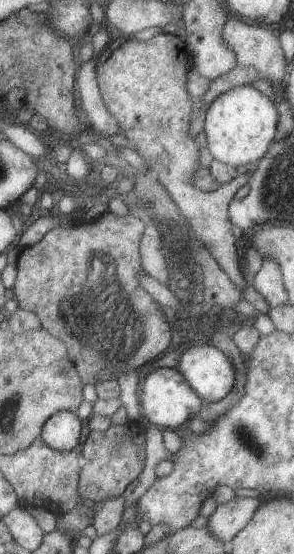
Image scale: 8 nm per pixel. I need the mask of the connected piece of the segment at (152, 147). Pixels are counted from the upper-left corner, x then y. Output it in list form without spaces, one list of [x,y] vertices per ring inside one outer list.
[[[160,33],[147,40],[118,37],[97,57],[99,87],[109,113],[116,117],[122,137],[130,141],[148,170],[164,186],[189,223],[193,236],[213,255],[217,266],[232,281],[232,285],[242,291],[247,286],[242,277],[245,271],[238,265],[228,205],[234,193],[248,183],[250,175],[258,167],[258,161],[252,162],[246,171],[218,185],[215,190],[200,191],[192,185],[192,175],[200,165],[197,160],[199,148],[188,135],[189,120],[194,114],[192,98],[186,91],[189,54],[184,40],[176,34]]]

